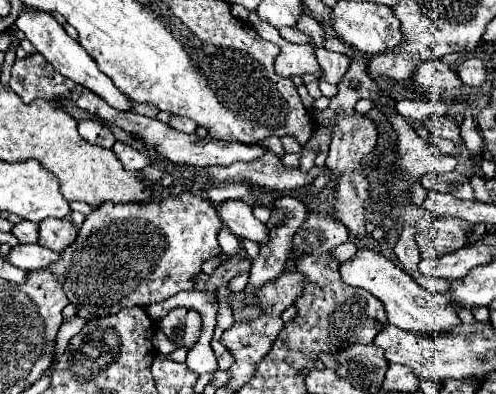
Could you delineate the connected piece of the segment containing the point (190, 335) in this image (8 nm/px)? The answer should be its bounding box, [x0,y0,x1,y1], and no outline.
[160,307,202,349]

